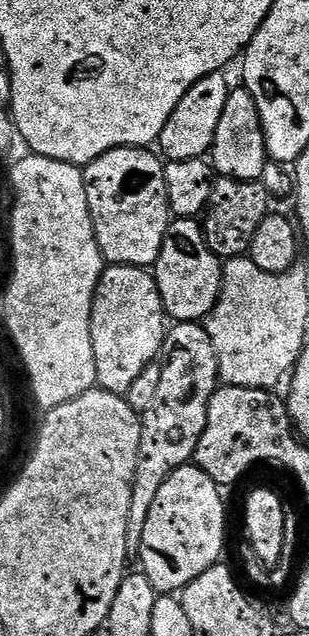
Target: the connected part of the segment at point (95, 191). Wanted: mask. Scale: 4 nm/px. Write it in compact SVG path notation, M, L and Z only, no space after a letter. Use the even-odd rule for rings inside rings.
M148 147L111 149L83 166L98 247L108 265L152 267L160 258L174 218L166 191L165 162L152 152Z

